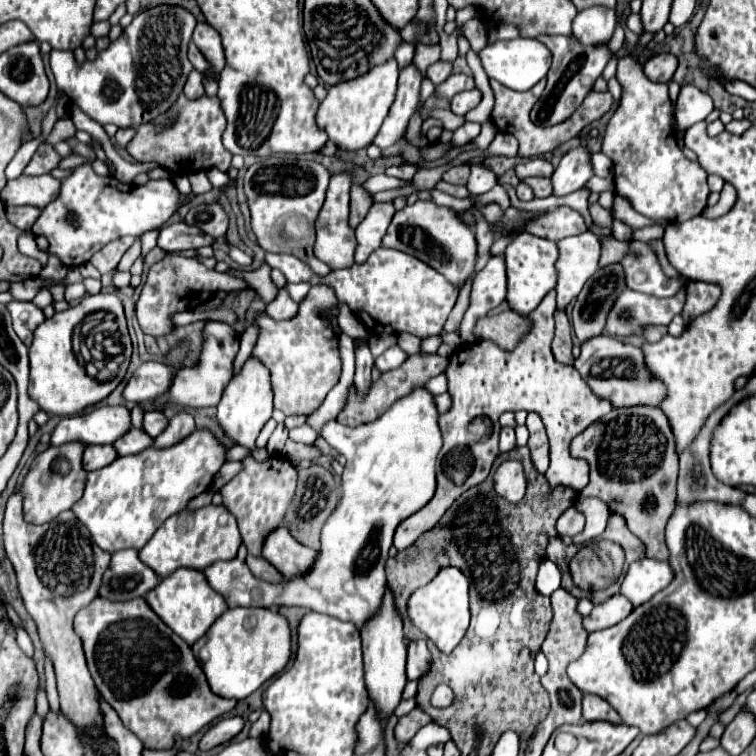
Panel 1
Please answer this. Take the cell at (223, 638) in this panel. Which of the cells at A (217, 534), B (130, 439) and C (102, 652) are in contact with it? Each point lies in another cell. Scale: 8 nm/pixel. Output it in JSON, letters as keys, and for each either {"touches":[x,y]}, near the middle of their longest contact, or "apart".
{"A":"apart","B":"apart","C":{"touches":[207,678]}}

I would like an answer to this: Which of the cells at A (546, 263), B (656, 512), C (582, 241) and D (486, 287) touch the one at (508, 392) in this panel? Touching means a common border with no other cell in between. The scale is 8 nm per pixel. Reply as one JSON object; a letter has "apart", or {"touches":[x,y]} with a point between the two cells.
{"A":{"touches":[540,302]},"B":{"touches":[583,458]},"C":{"touches":[555,299]},"D":{"touches":[469,344]}}

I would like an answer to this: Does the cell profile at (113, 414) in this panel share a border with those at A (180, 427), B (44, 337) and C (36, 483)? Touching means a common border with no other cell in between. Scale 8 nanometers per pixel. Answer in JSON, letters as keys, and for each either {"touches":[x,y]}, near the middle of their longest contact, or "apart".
{"A":"apart","B":{"touches":[77,413]},"C":{"touches":[69,442]}}

